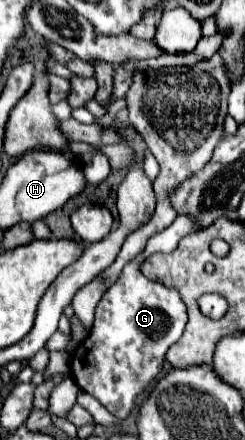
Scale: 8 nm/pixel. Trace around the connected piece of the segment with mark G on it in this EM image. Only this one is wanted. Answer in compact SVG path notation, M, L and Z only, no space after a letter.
M176 217L174 223L146 243L146 249L128 261L116 283L102 295L96 307L96 319L88 337L72 353L72 377L78 387L94 395L114 417L124 419L132 411L136 397L144 393L160 375L164 355L174 345L188 321L186 305L176 287L164 287L142 275L142 263L156 251L172 251L182 237L194 233L192 219Z

